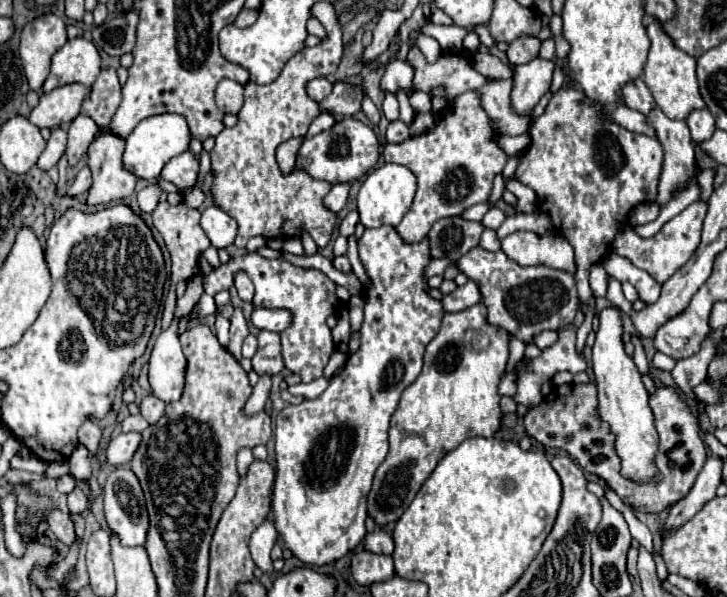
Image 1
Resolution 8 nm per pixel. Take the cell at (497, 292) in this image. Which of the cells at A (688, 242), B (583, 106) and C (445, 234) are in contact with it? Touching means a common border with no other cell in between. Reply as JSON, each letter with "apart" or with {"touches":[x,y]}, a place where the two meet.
{"A":"apart","B":{"touches":[576,288]},"C":{"touches":[467,252]}}

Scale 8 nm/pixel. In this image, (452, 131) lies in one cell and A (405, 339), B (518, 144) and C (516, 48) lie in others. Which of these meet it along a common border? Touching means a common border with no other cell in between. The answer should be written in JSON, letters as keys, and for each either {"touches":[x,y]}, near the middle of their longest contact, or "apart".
{"A":{"touches":[406,240]},"B":{"touches":[501,147]},"C":"apart"}

